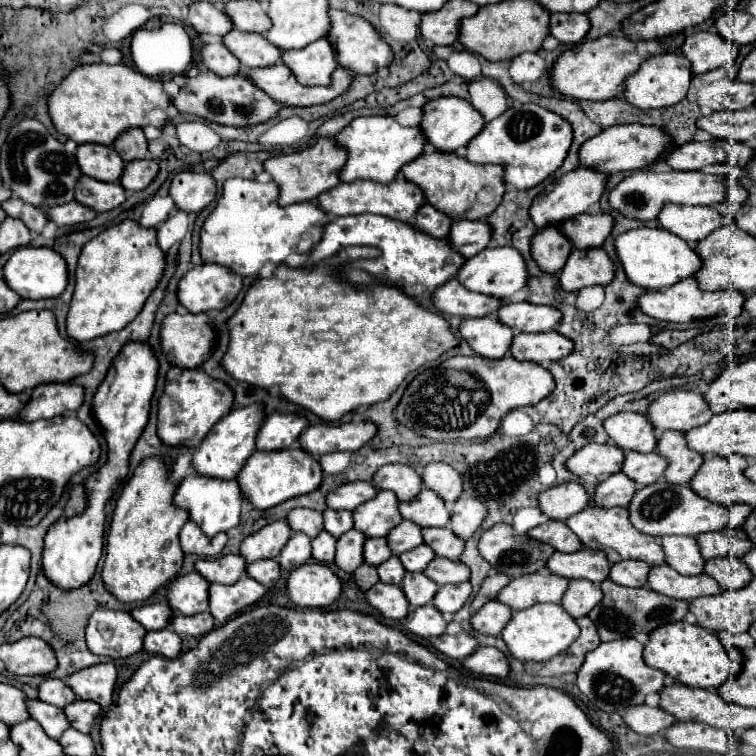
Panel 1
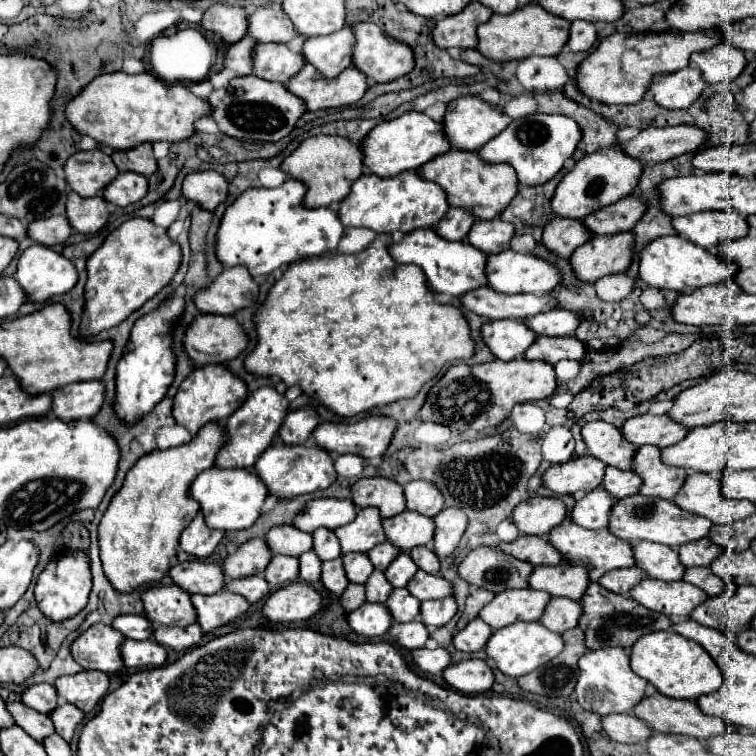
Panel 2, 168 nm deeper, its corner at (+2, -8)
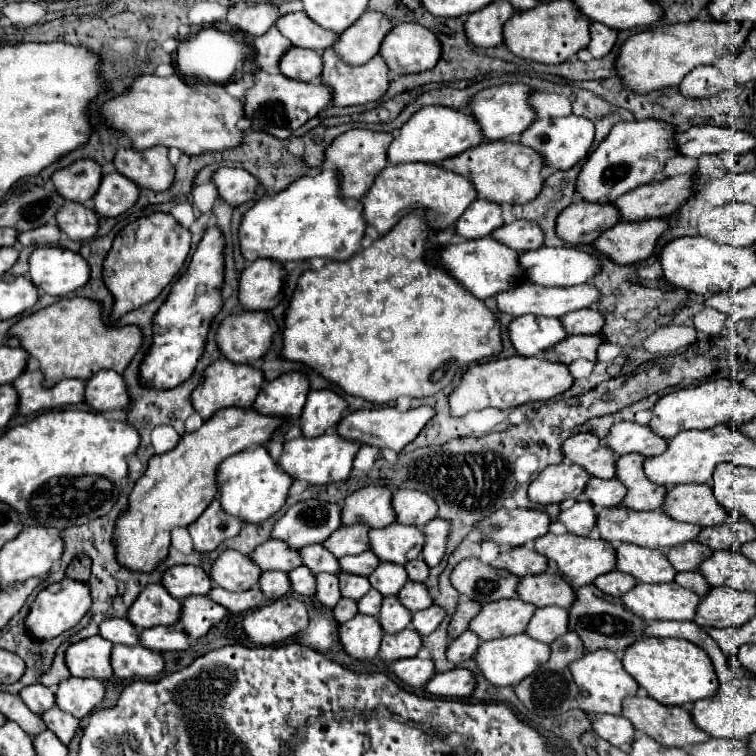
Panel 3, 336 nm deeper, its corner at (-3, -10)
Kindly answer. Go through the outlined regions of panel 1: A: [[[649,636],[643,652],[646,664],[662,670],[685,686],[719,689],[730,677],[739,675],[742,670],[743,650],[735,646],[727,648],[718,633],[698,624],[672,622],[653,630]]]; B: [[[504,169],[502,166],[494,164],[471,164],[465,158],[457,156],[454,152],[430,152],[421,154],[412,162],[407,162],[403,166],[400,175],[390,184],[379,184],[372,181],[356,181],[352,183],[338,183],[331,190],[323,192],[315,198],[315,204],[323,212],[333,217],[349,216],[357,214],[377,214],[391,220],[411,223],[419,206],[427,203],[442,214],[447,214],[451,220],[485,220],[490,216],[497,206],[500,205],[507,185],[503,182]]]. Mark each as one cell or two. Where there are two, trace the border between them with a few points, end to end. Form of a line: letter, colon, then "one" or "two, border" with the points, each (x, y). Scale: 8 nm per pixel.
A: one
B: two, border (400, 174), (420, 190), (425, 202)

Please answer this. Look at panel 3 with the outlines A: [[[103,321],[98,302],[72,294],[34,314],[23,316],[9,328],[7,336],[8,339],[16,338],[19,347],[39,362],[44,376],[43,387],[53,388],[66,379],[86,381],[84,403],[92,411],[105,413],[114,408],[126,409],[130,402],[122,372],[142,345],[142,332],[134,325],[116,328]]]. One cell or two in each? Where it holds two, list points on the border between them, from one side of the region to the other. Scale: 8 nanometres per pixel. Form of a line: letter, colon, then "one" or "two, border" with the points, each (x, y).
A: two, border (121, 373), (114, 369), (100, 369), (85, 380)

